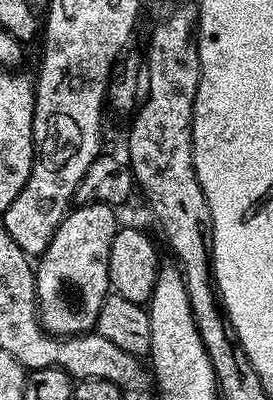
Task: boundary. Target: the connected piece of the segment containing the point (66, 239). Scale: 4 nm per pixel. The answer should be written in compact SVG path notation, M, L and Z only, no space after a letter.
M84 203L76 206L74 210L70 212L70 221L65 221L55 230L55 236L52 237L51 244L47 246L47 250L44 251L41 256L41 262L43 262L43 264L38 264L38 266L35 267L35 296L39 298L41 322L52 334L65 337L65 329L82 329L84 333L87 333L94 328L97 317L101 313L101 305L107 299L111 286L111 282L109 281L109 249L113 245L113 237L117 230L115 215L117 215L116 208L110 207L107 203Z

